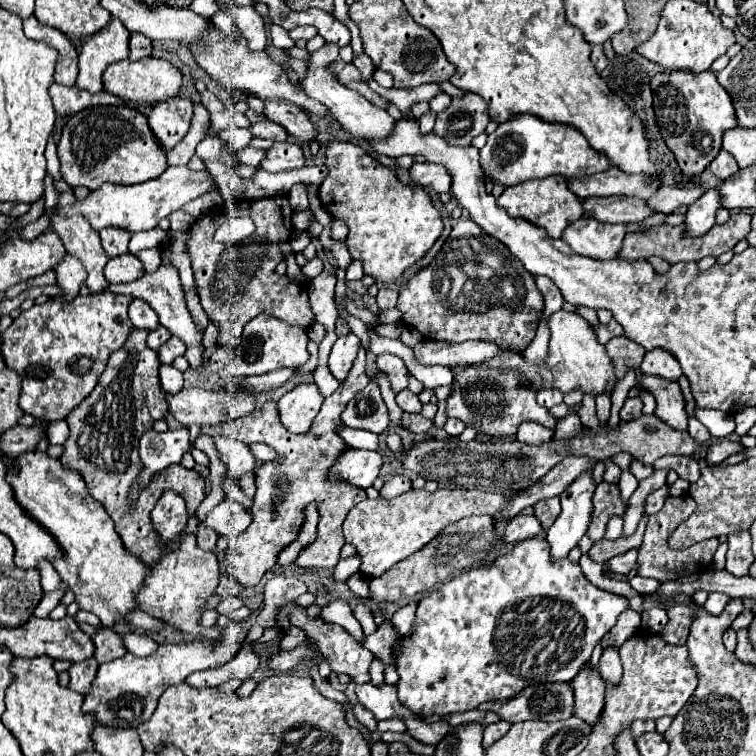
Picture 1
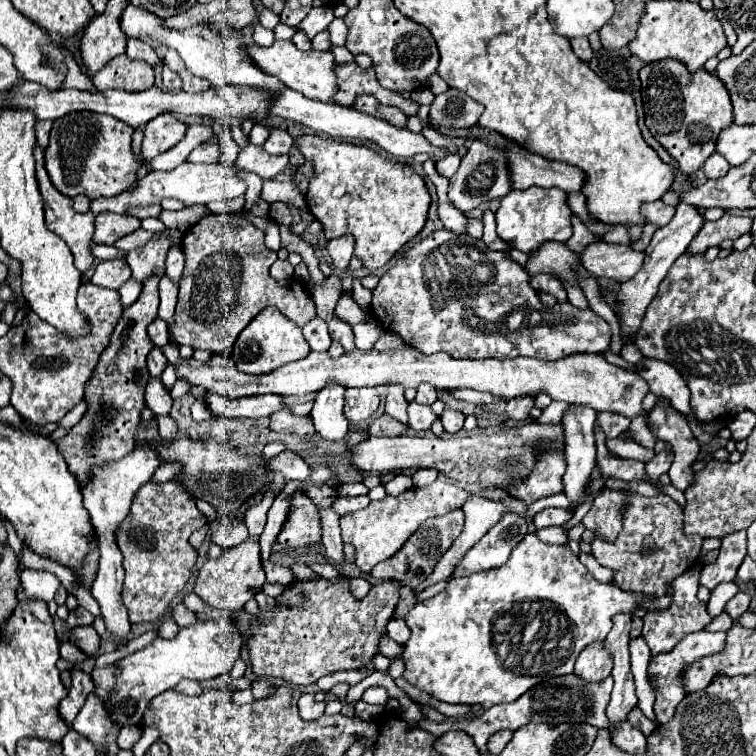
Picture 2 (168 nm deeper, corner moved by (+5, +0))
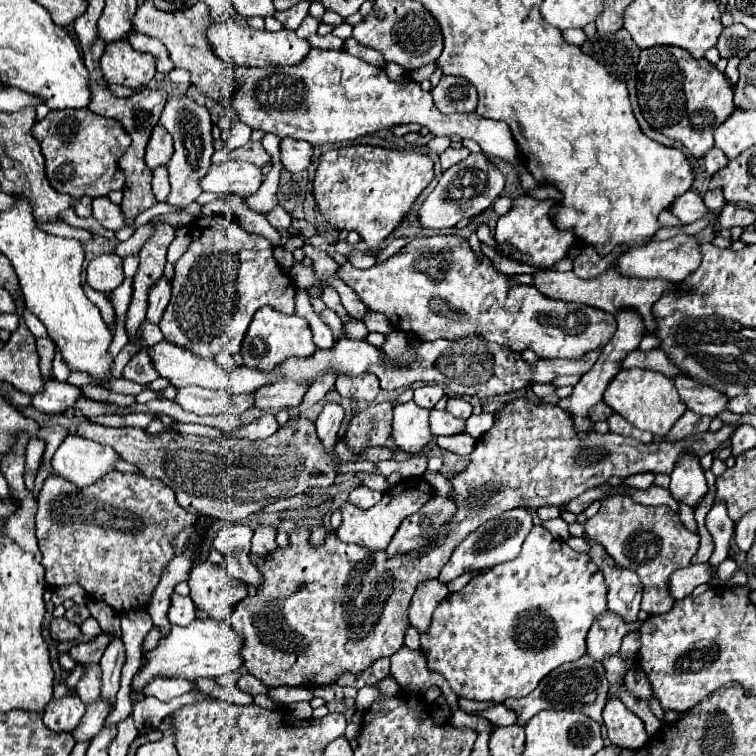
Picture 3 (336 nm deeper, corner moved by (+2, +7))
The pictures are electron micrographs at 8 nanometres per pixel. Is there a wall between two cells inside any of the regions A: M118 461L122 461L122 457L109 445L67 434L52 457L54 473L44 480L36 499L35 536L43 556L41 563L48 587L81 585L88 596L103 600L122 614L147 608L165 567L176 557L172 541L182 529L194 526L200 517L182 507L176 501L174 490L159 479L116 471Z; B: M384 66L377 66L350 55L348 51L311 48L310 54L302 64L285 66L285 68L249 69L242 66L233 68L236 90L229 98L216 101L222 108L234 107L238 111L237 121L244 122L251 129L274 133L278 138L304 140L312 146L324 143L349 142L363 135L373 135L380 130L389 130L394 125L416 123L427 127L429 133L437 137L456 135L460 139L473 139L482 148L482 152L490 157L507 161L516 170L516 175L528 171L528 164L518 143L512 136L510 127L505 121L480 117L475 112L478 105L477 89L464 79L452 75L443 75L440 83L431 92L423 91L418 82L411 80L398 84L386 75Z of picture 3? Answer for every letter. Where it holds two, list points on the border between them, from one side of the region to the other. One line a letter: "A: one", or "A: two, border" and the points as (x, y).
A: two, border (115, 470), (108, 472), (101, 479), (84, 488), (78, 488), (65, 477), (53, 473)
B: two, border (431, 92), (433, 104), (441, 112), (446, 114), (474, 112)

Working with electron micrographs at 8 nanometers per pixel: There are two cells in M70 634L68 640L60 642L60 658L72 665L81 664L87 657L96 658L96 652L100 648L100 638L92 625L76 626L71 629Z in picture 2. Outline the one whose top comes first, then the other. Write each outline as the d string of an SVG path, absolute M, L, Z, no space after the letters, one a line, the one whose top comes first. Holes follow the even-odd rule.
M92 625L76 626L71 629L70 634L71 637L67 640L70 644L75 644L79 650L83 650L87 657L96 658L96 652L100 648L100 638Z
M61 640L60 658L63 658L72 665L75 665L81 664L83 660L87 660L87 654L85 654L83 650L79 650L75 644L70 644L67 640Z

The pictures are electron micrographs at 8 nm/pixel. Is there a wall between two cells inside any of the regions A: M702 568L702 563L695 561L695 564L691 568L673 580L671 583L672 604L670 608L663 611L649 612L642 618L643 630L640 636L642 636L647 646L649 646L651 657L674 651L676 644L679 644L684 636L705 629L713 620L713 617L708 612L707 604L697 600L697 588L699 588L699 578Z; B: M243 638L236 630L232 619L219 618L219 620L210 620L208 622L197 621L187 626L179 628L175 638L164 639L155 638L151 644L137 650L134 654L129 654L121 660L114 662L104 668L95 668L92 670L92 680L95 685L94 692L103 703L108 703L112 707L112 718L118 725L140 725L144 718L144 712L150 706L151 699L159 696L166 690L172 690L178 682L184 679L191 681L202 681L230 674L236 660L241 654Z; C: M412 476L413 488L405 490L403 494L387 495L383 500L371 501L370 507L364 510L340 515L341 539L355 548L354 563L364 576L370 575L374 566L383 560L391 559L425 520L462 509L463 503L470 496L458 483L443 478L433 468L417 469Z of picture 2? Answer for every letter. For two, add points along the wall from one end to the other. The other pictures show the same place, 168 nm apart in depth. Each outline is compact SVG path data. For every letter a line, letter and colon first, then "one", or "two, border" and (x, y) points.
A: one
B: one
C: two, border (440, 476), (426, 485), (413, 485)

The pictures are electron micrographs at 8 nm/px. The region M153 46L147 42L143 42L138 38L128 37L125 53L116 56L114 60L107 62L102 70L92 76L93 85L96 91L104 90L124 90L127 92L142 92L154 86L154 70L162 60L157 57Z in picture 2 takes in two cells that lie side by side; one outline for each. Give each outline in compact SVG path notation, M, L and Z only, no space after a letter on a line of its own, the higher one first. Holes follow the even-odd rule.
M128 37L125 55L133 60L147 62L151 67L157 66L162 61L157 57L158 55L151 44L143 42L143 40L138 38Z
M125 53L107 62L102 70L92 76L96 91L124 90L142 92L154 86L153 67L147 62L128 58Z

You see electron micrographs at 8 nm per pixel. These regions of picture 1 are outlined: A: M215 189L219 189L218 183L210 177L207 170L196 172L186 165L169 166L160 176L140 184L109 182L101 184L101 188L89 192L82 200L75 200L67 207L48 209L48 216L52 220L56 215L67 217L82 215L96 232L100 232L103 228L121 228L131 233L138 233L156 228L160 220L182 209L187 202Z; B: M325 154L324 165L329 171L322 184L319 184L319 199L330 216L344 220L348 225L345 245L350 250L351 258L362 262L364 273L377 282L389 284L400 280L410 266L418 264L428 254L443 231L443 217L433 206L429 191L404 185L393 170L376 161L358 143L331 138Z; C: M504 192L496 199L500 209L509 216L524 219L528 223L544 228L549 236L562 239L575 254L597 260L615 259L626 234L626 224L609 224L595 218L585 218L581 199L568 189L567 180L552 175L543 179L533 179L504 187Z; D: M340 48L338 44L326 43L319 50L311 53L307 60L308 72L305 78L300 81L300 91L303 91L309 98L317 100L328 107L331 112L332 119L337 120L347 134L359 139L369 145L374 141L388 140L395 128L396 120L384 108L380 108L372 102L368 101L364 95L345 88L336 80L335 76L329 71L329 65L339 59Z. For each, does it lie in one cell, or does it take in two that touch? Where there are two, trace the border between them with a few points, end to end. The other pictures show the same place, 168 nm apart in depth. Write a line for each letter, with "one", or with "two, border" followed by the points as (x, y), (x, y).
A: one
B: one
C: two, border (582, 217), (580, 216), (572, 221), (562, 231), (561, 238)
D: one

